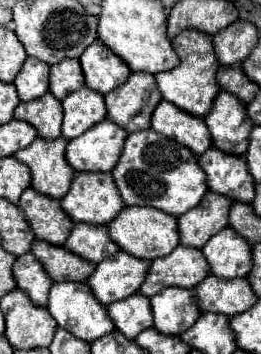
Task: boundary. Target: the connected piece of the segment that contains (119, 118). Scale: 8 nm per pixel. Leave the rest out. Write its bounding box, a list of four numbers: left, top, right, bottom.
[104,72,162,134]

